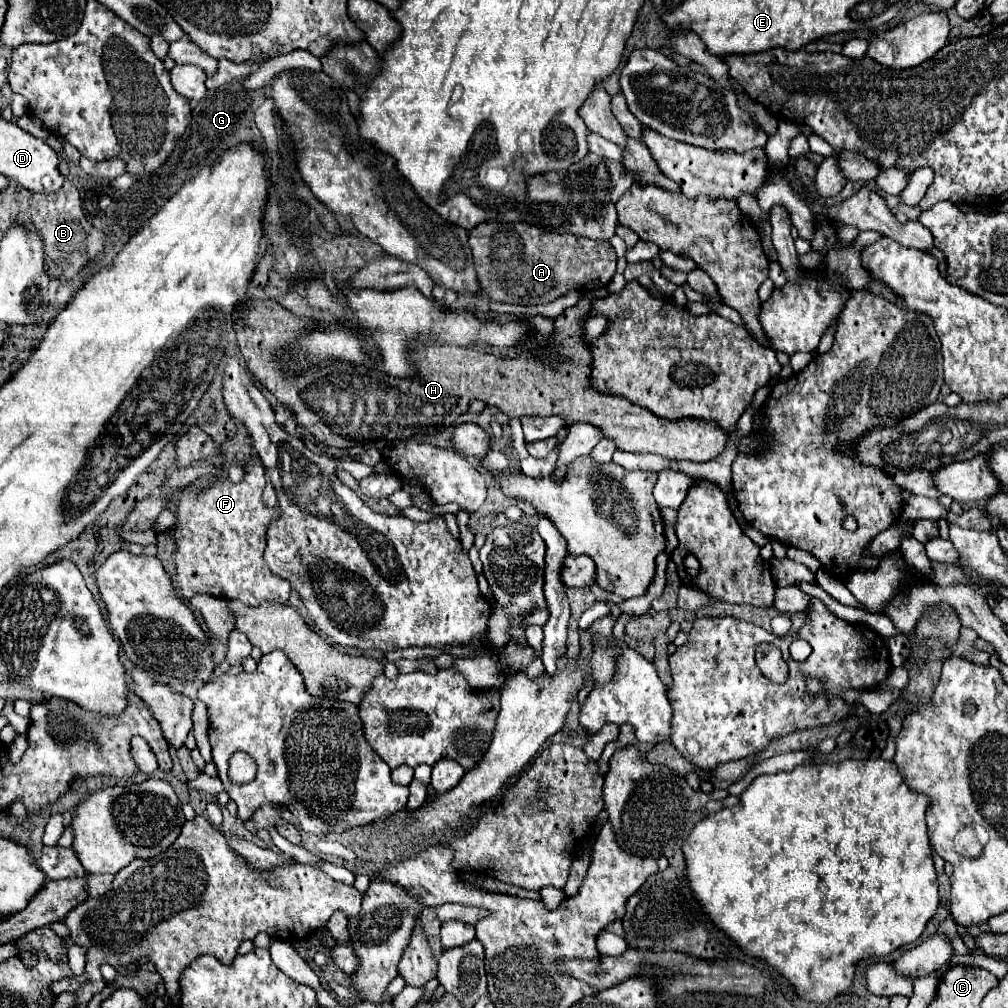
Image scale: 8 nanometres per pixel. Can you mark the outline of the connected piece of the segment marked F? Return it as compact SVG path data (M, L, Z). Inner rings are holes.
M252 456L244 468L240 484L232 484L226 476L208 476L216 484L192 492L180 488L166 498L166 510L174 512L174 564L176 564L176 592L188 600L200 592L240 600L246 606L260 606L262 602L286 604L290 596L290 584L274 576L262 560L266 548L266 528L270 520L280 516L278 508L266 508L262 504L262 490L266 486L266 474L258 456Z

